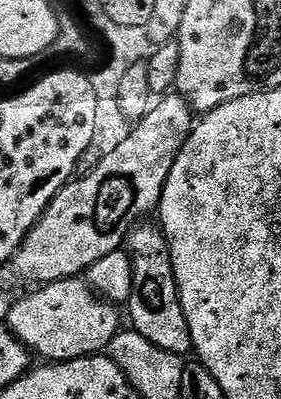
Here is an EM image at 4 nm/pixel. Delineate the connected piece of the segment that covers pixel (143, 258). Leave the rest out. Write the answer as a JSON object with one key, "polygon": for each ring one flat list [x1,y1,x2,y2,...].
{"polygon":[[141,223,129,231,126,241,127,251,132,257,132,273,134,286,132,296,126,305,126,316,132,319,131,331,142,334,146,342,154,342,162,350,183,357,184,352,193,351,190,338,190,326,186,322,186,314,182,310,182,302,178,294,176,279,172,273,172,255,164,229,155,223]]}

